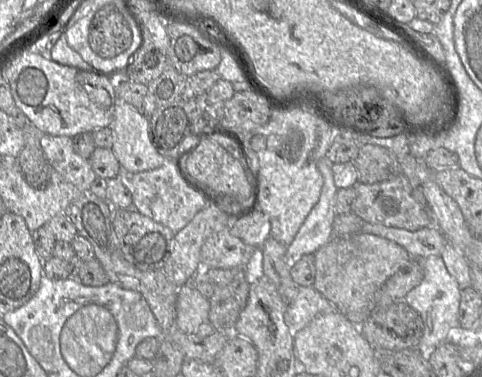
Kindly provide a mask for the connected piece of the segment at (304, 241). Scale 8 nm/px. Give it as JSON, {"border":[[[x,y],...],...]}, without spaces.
{"border":[[[326,158],[318,161],[318,169],[324,180],[320,198],[306,217],[293,241],[286,247],[289,261],[296,260],[306,254],[314,254],[333,238],[338,188],[334,183],[332,164]]]}

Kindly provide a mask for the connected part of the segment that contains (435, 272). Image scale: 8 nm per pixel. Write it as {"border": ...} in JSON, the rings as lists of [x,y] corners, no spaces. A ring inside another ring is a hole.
{"border":[[[441,255],[419,259],[423,268],[423,280],[404,297],[420,315],[424,323],[423,335],[417,349],[429,353],[449,340],[459,330],[459,304],[461,288],[456,279],[448,272]]]}

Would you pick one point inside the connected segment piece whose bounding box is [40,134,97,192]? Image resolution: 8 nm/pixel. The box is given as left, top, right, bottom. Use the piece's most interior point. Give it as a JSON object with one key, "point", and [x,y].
{"point":[59,151]}

